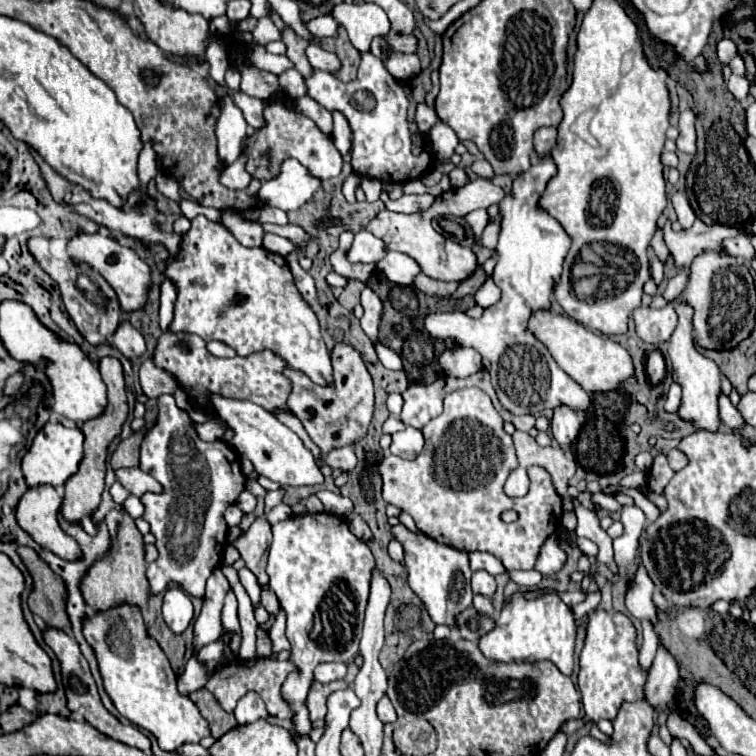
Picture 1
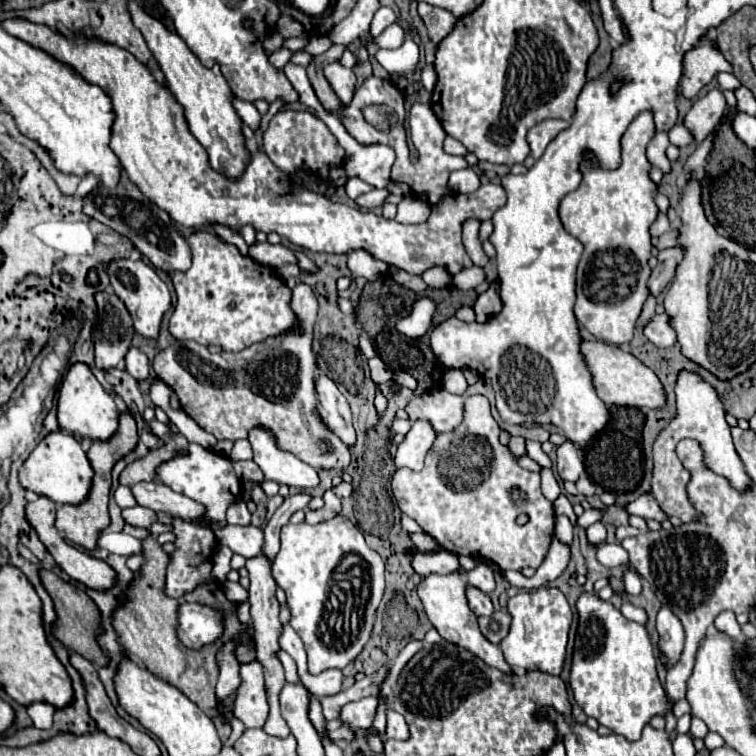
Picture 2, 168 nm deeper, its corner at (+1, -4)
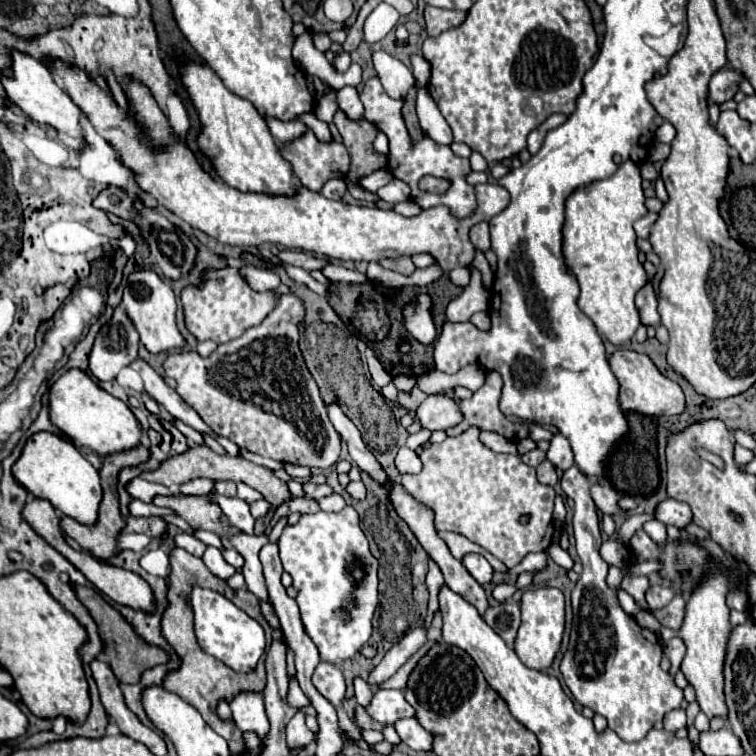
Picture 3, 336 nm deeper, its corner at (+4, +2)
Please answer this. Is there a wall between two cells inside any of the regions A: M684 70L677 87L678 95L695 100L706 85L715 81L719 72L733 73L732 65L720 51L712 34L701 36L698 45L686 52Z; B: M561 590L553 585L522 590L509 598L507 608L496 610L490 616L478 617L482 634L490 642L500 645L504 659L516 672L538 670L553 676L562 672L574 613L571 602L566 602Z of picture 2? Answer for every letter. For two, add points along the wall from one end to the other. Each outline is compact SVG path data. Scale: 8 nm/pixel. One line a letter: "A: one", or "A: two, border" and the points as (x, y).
A: one
B: two, border (507, 608), (510, 617), (509, 630), (499, 644)

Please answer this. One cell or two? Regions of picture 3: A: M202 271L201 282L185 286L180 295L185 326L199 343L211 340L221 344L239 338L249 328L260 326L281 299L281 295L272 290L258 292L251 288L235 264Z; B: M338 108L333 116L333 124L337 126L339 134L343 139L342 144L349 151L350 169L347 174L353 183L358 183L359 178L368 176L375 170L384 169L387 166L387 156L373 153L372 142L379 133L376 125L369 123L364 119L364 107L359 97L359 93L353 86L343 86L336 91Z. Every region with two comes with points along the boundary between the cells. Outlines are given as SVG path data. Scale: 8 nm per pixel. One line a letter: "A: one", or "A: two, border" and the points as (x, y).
A: one
B: two, border (338, 108), (340, 107), (353, 119), (363, 119)

